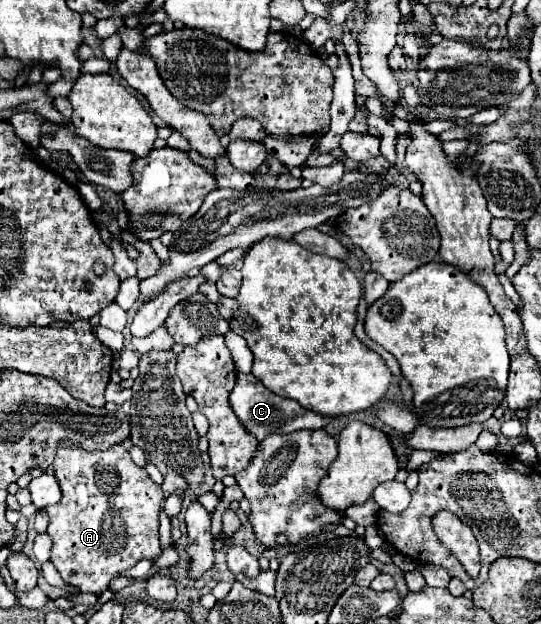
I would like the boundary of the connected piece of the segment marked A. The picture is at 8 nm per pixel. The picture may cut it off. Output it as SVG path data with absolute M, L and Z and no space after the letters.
M117 443L109 451L85 451L81 447L57 447L55 455L55 477L61 485L63 499L57 505L47 507L49 527L47 533L53 541L51 561L61 577L75 585L81 593L101 595L113 579L131 569L141 559L157 559L163 549L159 541L159 501L163 499L161 485L157 485L143 467L135 465L129 451Z

